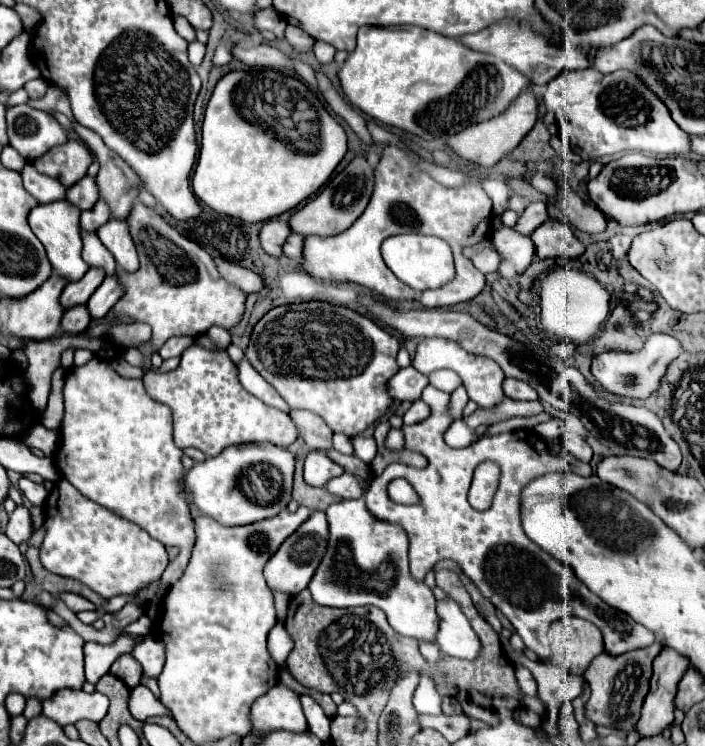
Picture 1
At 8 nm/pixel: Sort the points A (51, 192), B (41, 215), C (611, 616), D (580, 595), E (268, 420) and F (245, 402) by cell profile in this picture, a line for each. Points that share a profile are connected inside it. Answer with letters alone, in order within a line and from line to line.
A
B
C D
E F

